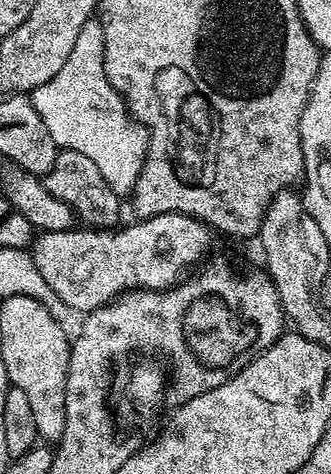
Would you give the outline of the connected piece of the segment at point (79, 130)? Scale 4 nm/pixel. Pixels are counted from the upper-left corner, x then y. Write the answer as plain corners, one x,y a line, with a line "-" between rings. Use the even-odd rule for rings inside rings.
97,19
84,23
80,39
76,39
76,47
68,55
68,63
48,83
34,89
32,100
59,150
71,149
88,155
112,191
119,195
133,194
142,164
146,162
150,139
144,126
132,123
126,102
108,83
104,71
104,35

